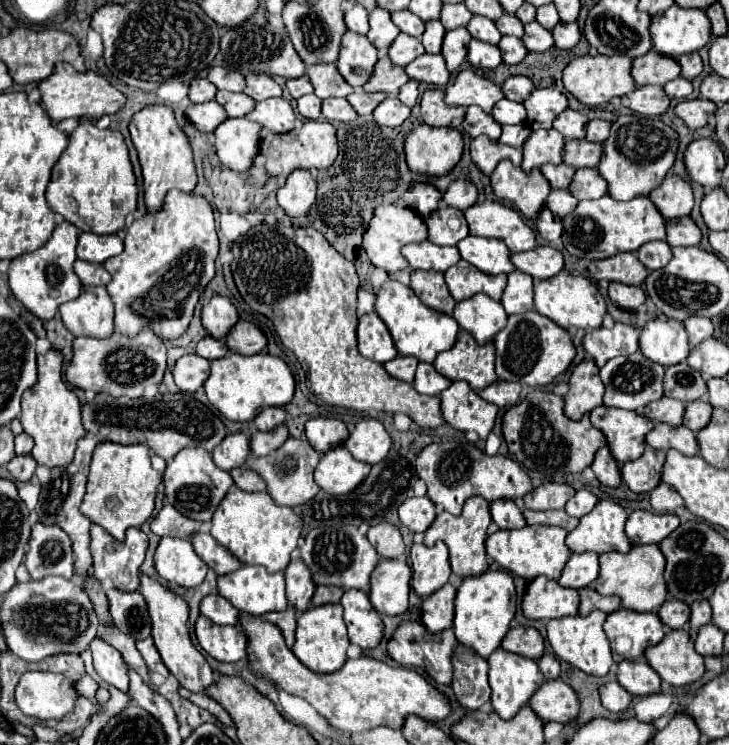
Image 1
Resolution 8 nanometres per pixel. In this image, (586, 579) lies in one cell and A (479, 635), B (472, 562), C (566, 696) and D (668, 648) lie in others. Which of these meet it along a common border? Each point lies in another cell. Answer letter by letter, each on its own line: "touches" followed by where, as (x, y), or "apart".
A: apart
B: apart
C: apart
D: apart

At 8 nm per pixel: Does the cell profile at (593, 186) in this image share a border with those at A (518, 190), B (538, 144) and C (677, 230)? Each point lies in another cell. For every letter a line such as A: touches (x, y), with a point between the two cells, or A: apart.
A: apart
B: apart
C: apart

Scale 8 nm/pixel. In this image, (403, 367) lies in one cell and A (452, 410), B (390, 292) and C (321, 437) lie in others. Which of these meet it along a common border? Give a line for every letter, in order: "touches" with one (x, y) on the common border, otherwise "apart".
A: apart
B: touches (410, 355)
C: apart

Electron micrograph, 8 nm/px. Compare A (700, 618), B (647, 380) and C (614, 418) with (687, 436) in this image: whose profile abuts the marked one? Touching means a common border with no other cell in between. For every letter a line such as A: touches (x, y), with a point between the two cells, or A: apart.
A: apart
B: apart
C: touches (648, 432)

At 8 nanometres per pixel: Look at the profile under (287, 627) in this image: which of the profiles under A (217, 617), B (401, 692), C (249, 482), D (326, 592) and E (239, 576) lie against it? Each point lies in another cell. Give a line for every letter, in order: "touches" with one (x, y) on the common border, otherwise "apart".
A: apart
B: touches (279, 629)
C: apart
D: apart
E: touches (275, 611)

